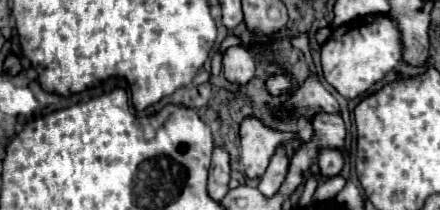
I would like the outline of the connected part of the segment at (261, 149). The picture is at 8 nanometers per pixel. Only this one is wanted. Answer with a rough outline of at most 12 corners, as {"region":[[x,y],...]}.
{"region":[[256,116],[240,122],[240,162],[248,178],[264,174],[288,134]]}

